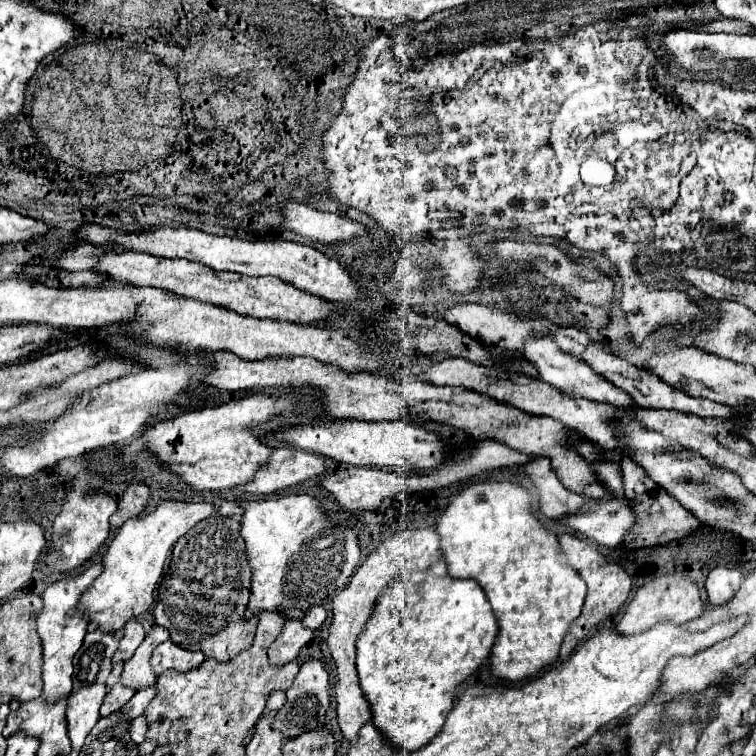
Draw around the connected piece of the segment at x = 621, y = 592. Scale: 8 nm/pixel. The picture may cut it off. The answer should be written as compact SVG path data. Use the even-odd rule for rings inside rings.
M602 558L600 564L592 564L592 566L588 566L588 568L590 568L590 570L582 572L582 578L584 578L586 584L588 584L586 602L584 602L582 614L572 622L568 634L566 634L564 642L562 642L562 648L560 648L560 658L562 658L562 660L568 658L568 656L574 652L574 648L578 646L578 642L580 642L582 638L586 638L588 632L590 632L596 624L600 624L602 620L612 618L612 616L620 610L620 606L628 600L628 596L630 596L632 578L630 578L630 574L628 574L618 562L612 562L612 560Z

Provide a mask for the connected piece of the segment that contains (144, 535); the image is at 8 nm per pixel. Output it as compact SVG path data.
M162 500L154 512L126 520L102 558L104 572L82 596L80 608L88 612L88 620L96 622L96 626L102 626L104 632L116 632L130 618L136 618L150 610L154 602L156 582L162 576L164 562L170 556L176 540L214 512L216 508L210 502Z

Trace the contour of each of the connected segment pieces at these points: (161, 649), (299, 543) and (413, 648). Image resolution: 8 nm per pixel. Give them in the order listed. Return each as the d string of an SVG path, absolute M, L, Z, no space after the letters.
M172 640L162 642L160 646L156 646L154 654L152 654L152 668L156 672L156 676L160 676L164 670L180 670L186 672L190 668L198 668L198 664L202 664L204 660L204 652L192 652L186 650L182 646L178 646Z
M288 494L288 496L282 496L282 498L260 498L260 500L248 500L244 502L244 516L242 516L242 538L246 540L246 552L250 556L250 564L254 568L254 584L252 584L252 596L250 596L250 604L248 604L248 616L252 614L260 614L262 610L270 610L270 612L276 612L278 606L284 606L284 608L300 608L306 612L306 608L310 608L312 604L316 602L322 602L322 600L328 600L332 598L338 588L342 588L348 578L352 576L354 568L360 564L360 538L358 534L354 532L354 528L350 528L348 524L340 524L336 520L330 520L328 516L328 510L322 506L322 500L316 498L316 496L308 496L308 494Z
M412 572L408 574L406 578L396 578L392 580L392 584L388 584L382 594L378 596L376 604L374 604L374 610L372 610L372 616L370 620L366 622L358 642L356 642L356 668L358 668L358 678L360 678L360 686L366 694L366 698L372 702L372 722L376 724L376 728L380 732L386 732L386 738L390 738L390 742L394 746L398 746L400 750L406 750L406 752L414 752L418 748L422 748L424 744L428 744L438 730L442 730L442 724L450 712L450 708L454 706L454 698L456 698L456 688L468 678L472 676L480 664L484 662L484 658L490 654L492 650L492 644L498 636L498 622L492 614L492 608L482 592L482 588L474 582L474 580L456 580L452 576L436 576L432 572Z

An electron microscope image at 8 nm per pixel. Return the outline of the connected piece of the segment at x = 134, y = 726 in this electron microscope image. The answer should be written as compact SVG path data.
M143 715L137 717L131 722L130 725L130 736L135 744L140 745L146 739L148 731L148 723Z

